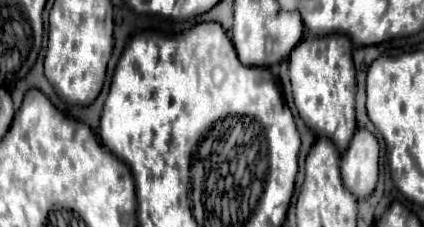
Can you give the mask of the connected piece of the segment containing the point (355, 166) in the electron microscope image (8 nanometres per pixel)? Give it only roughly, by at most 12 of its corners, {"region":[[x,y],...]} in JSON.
{"region":[[356,128],[342,154],[342,180],[354,196],[378,182],[378,140]]}

